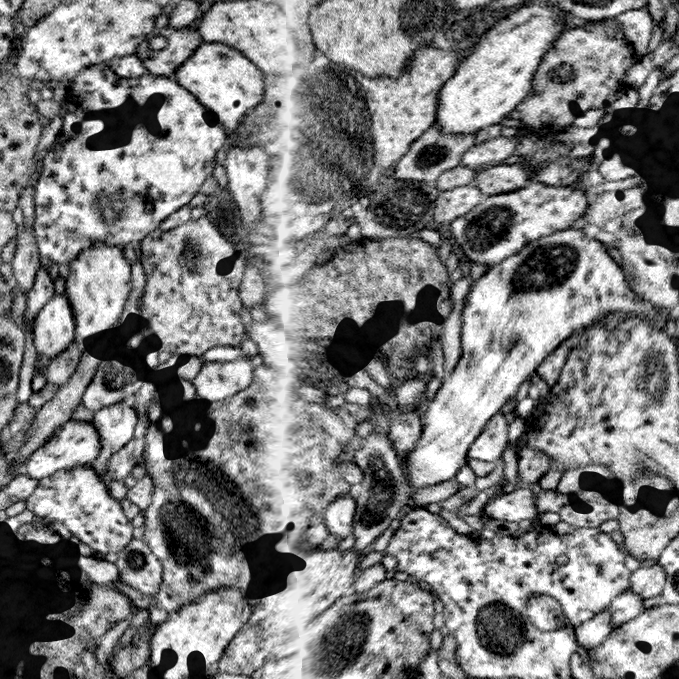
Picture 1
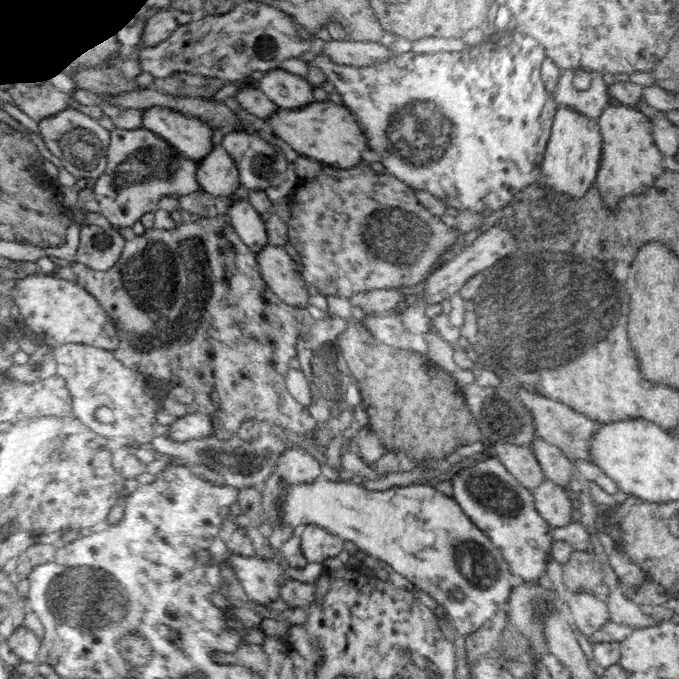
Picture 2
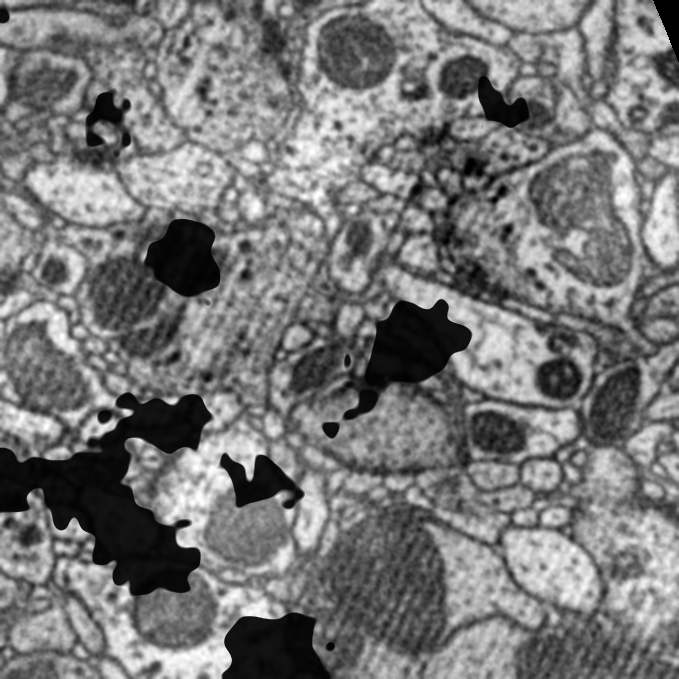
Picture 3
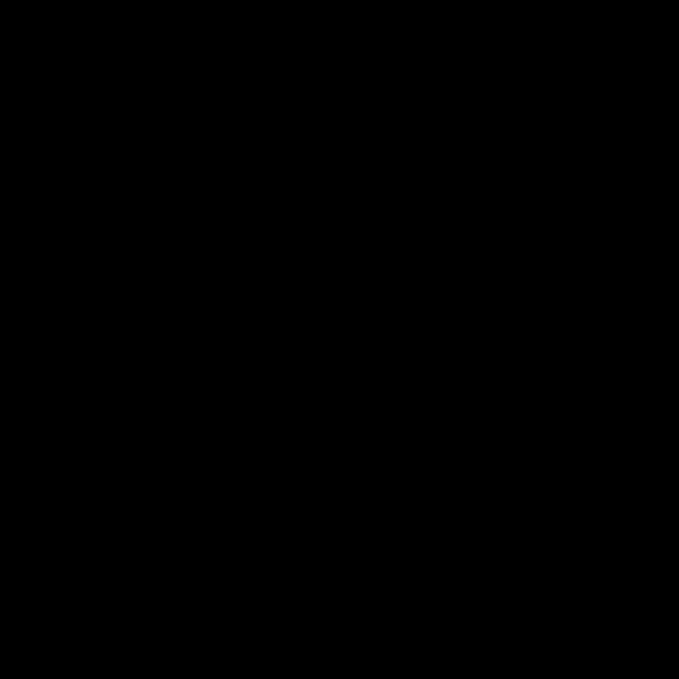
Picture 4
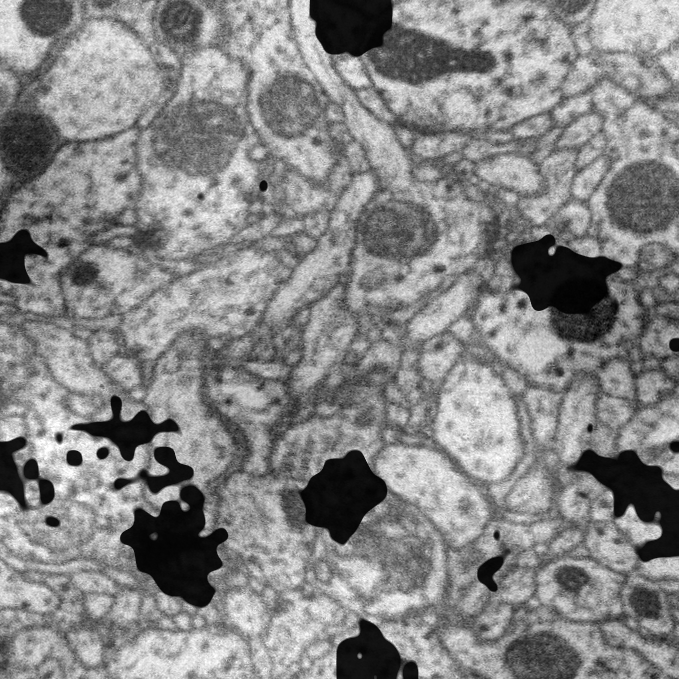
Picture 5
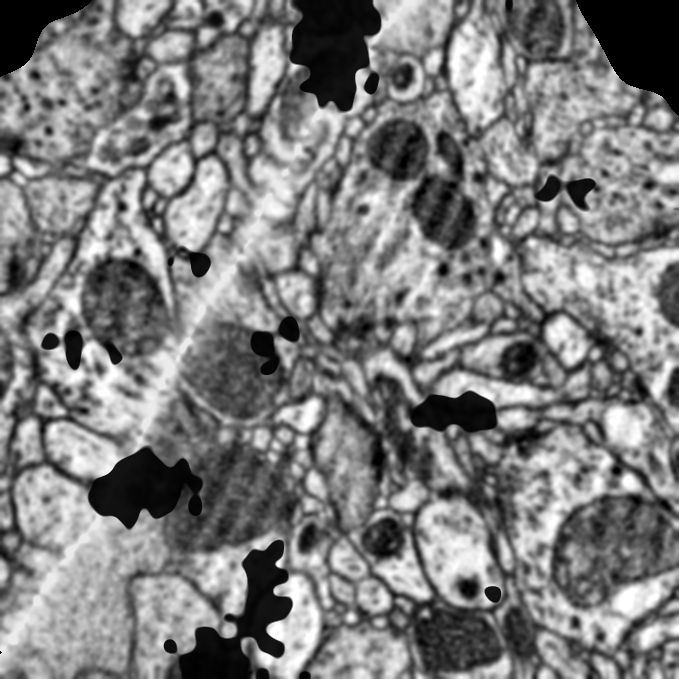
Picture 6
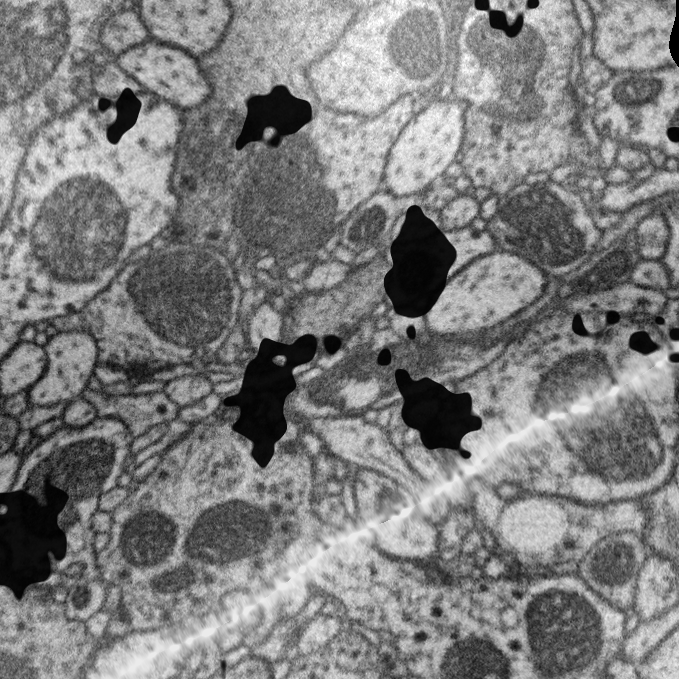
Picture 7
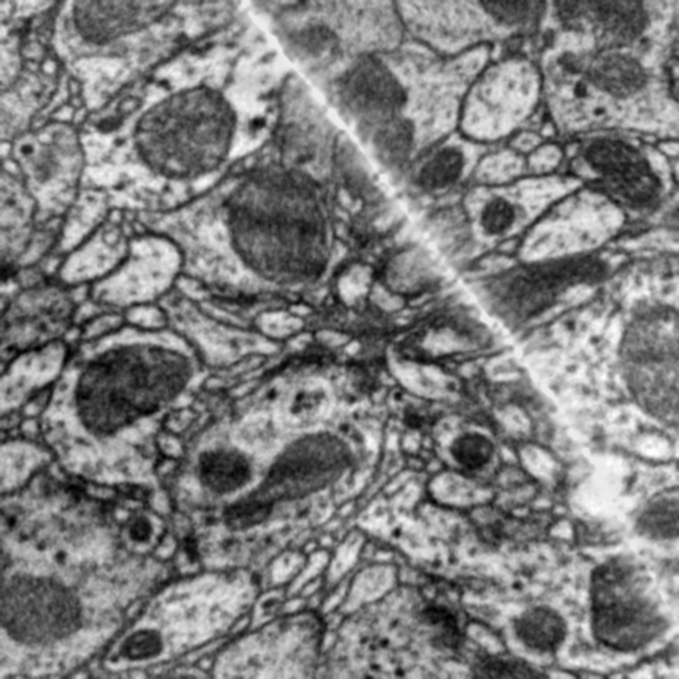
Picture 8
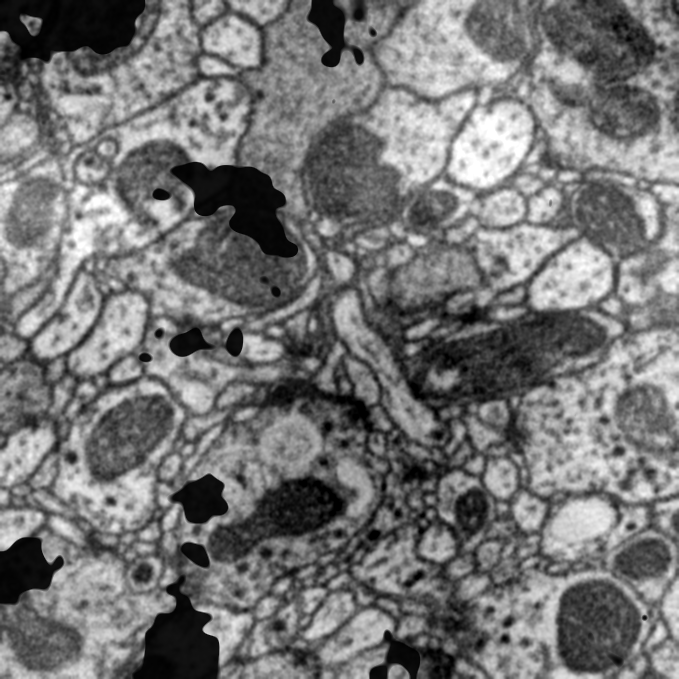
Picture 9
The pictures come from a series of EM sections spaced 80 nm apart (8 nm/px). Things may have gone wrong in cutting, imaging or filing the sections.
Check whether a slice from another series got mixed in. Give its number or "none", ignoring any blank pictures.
5

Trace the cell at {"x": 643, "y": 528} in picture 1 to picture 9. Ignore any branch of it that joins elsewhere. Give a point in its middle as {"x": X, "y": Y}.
{"x": 649, "y": 562}

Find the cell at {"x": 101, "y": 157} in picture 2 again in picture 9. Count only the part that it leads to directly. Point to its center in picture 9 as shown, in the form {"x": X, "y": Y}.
{"x": 8, "y": 528}

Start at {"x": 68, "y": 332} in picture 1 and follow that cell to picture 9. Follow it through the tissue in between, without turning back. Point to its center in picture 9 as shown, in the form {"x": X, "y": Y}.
{"x": 75, "y": 323}

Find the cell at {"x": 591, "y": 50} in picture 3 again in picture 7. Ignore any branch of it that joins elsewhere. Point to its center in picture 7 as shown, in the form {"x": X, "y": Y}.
{"x": 540, "y": 529}

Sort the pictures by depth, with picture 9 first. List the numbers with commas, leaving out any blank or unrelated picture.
9, 8, 7, 6, 3, 2, 1

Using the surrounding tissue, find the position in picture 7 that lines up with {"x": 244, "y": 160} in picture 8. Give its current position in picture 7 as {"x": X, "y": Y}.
{"x": 135, "y": 252}

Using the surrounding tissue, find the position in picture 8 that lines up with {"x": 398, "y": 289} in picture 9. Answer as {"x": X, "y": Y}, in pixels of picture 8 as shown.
{"x": 400, "y": 269}

